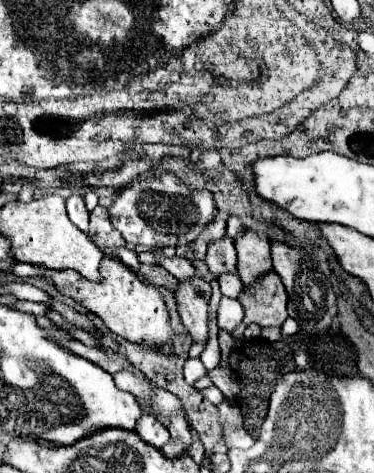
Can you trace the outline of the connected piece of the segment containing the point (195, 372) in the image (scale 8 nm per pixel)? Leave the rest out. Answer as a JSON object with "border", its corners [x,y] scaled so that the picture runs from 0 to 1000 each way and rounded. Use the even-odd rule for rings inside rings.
{"border":[[[527,755],[527,759],[505,759],[500,767],[495,767],[495,805],[505,810],[505,814],[516,814],[532,797],[543,797],[543,793],[553,793],[553,780],[548,780],[548,772],[537,767],[537,759]]]}

